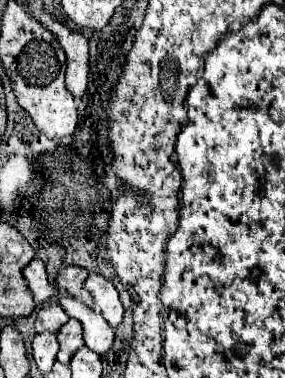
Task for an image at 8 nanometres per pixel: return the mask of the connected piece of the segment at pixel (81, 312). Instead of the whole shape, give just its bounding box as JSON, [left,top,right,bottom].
[58,297,114,355]

